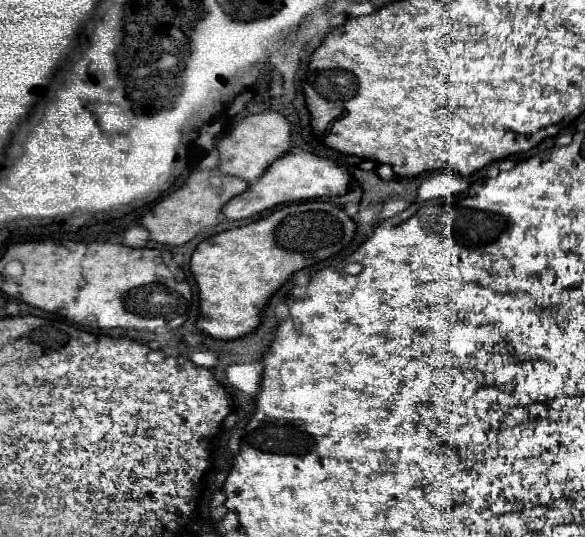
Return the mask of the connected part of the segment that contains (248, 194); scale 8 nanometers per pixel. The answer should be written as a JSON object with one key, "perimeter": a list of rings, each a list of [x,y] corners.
{"perimeter":[[[301,150],[301,152],[289,152],[289,156],[281,156],[281,160],[273,162],[273,168],[265,172],[265,176],[253,184],[249,184],[249,190],[245,190],[241,196],[235,196],[229,204],[225,204],[223,214],[231,220],[251,218],[265,210],[271,210],[279,204],[291,204],[321,196],[343,196],[351,192],[353,188],[353,176],[339,164],[335,164],[329,158],[317,156],[313,152]]]}

